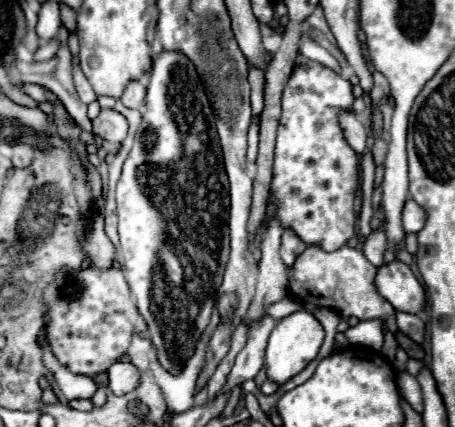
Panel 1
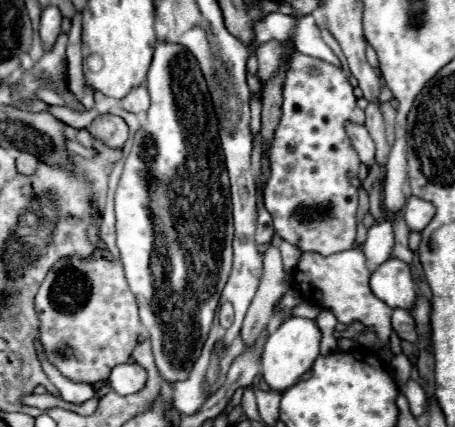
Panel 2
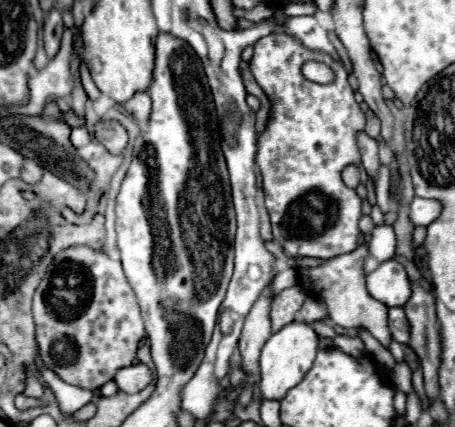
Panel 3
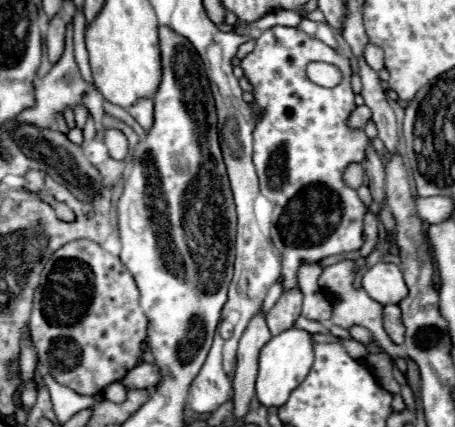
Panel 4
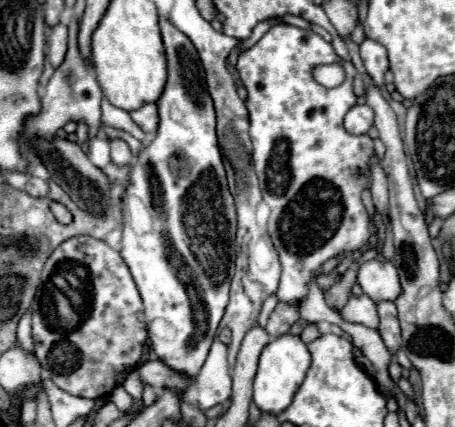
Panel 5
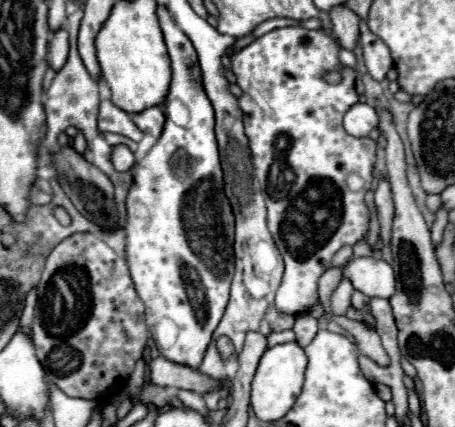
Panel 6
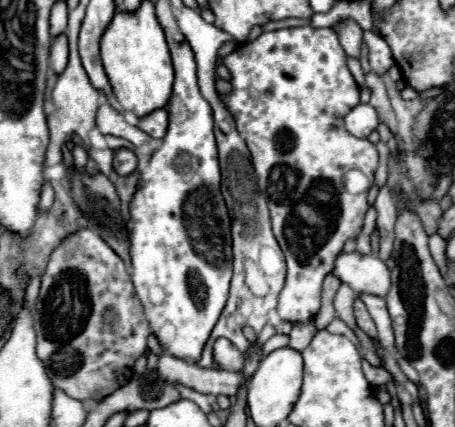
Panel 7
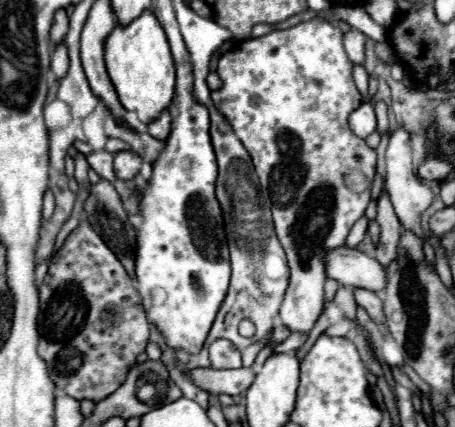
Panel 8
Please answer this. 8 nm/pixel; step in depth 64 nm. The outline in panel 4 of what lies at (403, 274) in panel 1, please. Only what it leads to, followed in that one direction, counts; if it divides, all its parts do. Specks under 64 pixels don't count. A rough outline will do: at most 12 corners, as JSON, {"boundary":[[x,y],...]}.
{"boundary":[[378,262],[362,288],[380,304],[408,296],[400,266]]}

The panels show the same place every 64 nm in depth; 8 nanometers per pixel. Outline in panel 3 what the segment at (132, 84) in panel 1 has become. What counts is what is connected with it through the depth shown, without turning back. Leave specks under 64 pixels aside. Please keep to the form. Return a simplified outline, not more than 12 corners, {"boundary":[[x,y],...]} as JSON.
{"boundary":[[136,92],[124,108],[140,122],[148,122],[150,96]]}

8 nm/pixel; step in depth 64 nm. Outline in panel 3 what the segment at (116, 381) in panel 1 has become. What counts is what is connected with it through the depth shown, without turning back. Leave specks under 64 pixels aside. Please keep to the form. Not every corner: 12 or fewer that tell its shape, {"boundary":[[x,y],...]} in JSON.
{"boundary":[[132,364],[116,372],[120,392],[136,394],[152,380],[144,364]]}

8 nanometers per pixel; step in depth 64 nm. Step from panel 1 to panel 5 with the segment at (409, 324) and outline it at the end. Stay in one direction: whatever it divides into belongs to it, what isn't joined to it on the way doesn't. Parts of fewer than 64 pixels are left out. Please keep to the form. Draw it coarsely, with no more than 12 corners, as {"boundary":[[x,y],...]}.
{"boundary":[[378,302],[378,332],[394,354],[400,348],[400,324],[394,302]]}

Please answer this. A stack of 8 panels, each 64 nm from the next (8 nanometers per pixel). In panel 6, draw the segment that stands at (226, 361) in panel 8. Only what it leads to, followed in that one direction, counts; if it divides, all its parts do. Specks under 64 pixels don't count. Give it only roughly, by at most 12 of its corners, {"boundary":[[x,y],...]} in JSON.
{"boundary":[[228,336],[216,340],[224,360],[230,360],[234,354],[232,340]]}

